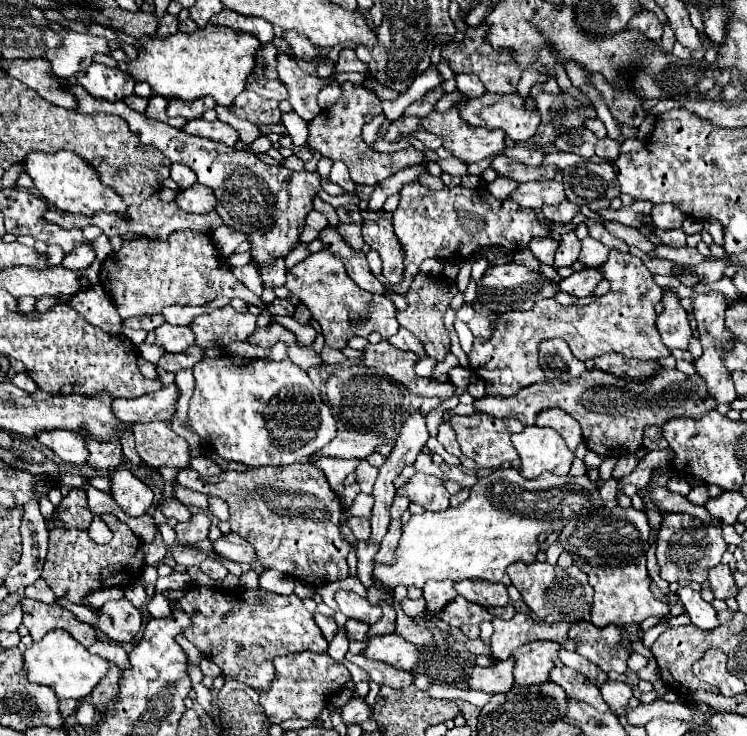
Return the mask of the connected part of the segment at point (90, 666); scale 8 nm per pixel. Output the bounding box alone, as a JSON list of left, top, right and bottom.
[24,629,108,699]

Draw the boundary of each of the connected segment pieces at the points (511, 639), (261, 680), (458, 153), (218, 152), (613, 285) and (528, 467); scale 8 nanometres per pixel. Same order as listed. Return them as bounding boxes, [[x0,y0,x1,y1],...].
[[490,613,570,661],[180,585,328,693],[420,109,506,163],[58,79,320,265],[468,249,670,397],[512,427,574,479]]

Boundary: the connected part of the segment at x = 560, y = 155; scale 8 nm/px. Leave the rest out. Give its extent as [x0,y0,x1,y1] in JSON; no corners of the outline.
[541,152,608,169]

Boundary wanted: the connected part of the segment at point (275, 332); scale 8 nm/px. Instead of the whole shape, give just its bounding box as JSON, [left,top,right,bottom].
[248,323,296,347]

